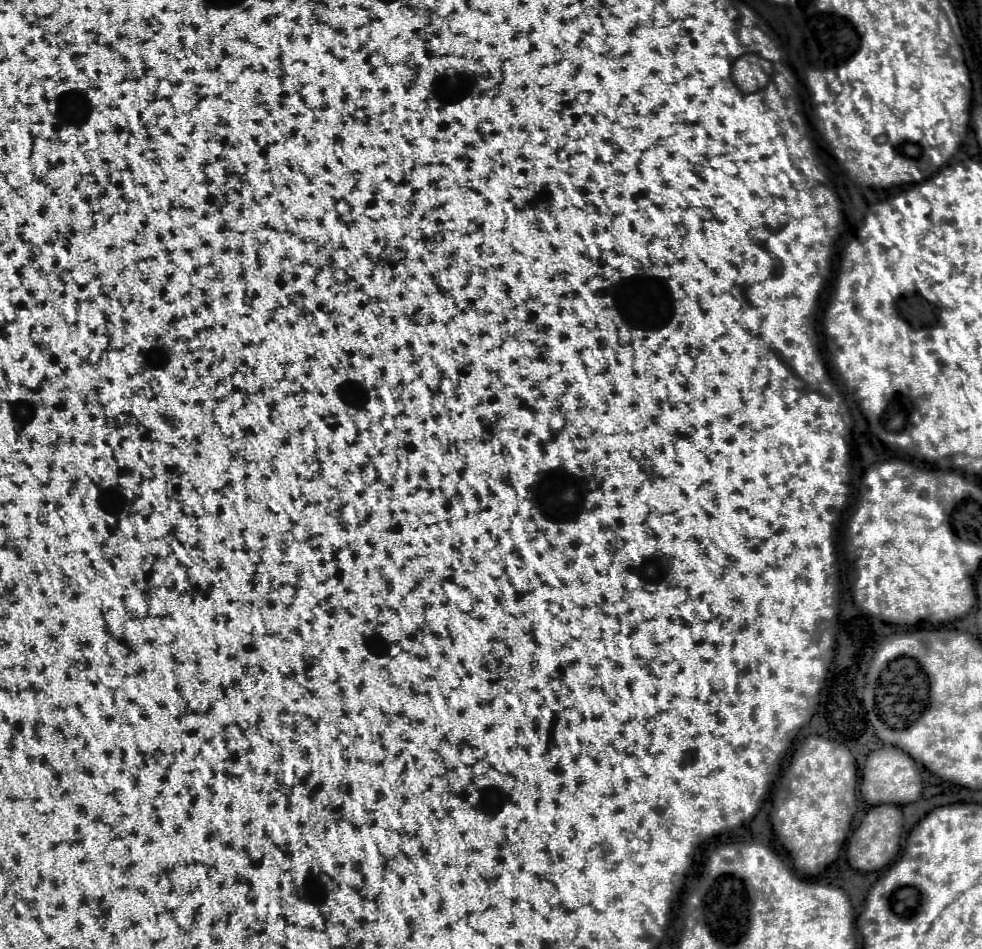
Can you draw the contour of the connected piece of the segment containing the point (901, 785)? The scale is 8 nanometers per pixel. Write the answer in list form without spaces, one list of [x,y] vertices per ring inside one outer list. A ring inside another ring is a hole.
[[[884,746],[870,752],[862,772],[860,794],[862,794],[862,800],[870,806],[916,802],[922,794],[922,778],[916,772],[916,762],[906,752],[898,750],[896,746]]]

